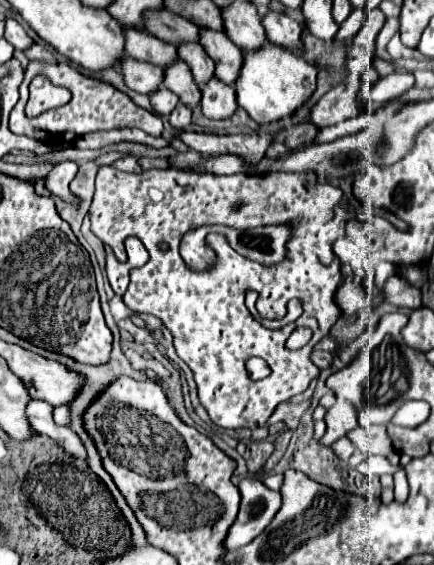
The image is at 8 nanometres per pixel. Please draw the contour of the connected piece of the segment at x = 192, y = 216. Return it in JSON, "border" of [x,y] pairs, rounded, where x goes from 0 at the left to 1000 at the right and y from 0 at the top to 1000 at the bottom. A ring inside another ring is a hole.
{"border":[[[230,299],[221,310],[221,338],[217,338],[217,356],[205,368],[207,391],[212,391],[212,412],[230,419],[240,430],[253,430],[263,441],[263,451],[276,465],[286,465],[290,441],[286,427],[300,416],[313,416],[323,427],[332,427],[336,441],[346,444],[346,462],[323,473],[323,476],[300,476],[300,504],[290,519],[281,522],[286,540],[304,554],[341,554],[359,558],[378,579],[396,589],[401,596],[401,614],[410,632],[447,657],[447,671],[456,681],[456,699],[465,717],[475,720],[484,742],[516,759],[548,759],[548,756],[604,756],[613,752],[618,738],[631,731],[631,724],[673,706],[677,699],[691,699],[710,688],[714,674],[737,664],[737,653],[714,639],[714,625],[724,611],[751,596],[765,582],[765,575],[779,565],[779,543],[770,540],[765,547],[765,529],[747,526],[770,526],[774,508],[788,497],[788,480],[783,480],[783,458],[770,451],[765,434],[779,419],[779,395],[770,391],[770,366],[779,363],[788,338],[779,331],[765,331],[758,324],[733,324],[724,320],[724,310],[714,306],[654,306],[654,335],[645,335],[650,306],[636,310],[608,310],[608,313],[585,313],[546,306],[530,312],[498,310],[452,310],[452,306],[419,306],[406,299],[346,299],[327,306],[281,306],[267,299]],[[346,335],[364,335],[373,342],[373,352],[364,359],[350,359],[346,352]],[[558,359],[558,366],[544,373],[539,363]],[[488,395],[512,395],[530,398],[562,409],[599,398],[664,398],[673,402],[673,416],[659,434],[659,455],[641,469],[594,469],[585,462],[571,462],[567,455],[553,455],[516,423],[516,416],[484,412],[475,419],[475,434],[488,437],[498,448],[498,462],[484,476],[475,480],[442,480],[424,458],[415,455],[415,427],[419,416],[456,398],[488,398]],[[567,515],[590,515],[594,522],[618,522],[618,526],[594,526],[594,547],[599,558],[613,565],[636,565],[641,550],[641,529],[664,529],[691,526],[700,540],[700,554],[682,565],[682,572],[659,575],[650,582],[613,582],[604,579],[567,547],[562,526]],[[682,579],[714,579],[724,586],[719,604],[687,618],[668,621],[654,614],[659,600]],[[571,632],[604,632],[627,660],[604,671],[604,674],[581,674],[562,653],[562,642]]]}

